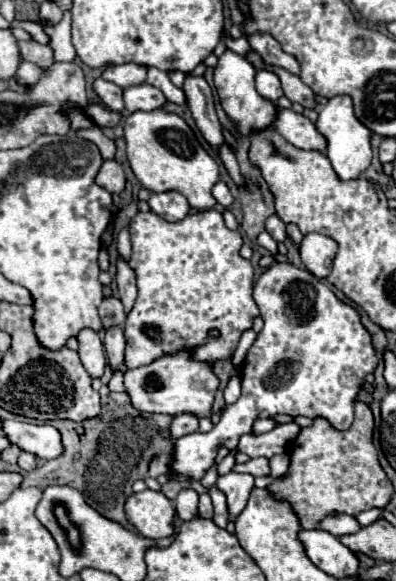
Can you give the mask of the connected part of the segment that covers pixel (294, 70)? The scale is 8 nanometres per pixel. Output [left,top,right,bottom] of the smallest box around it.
[247,32,299,74]

